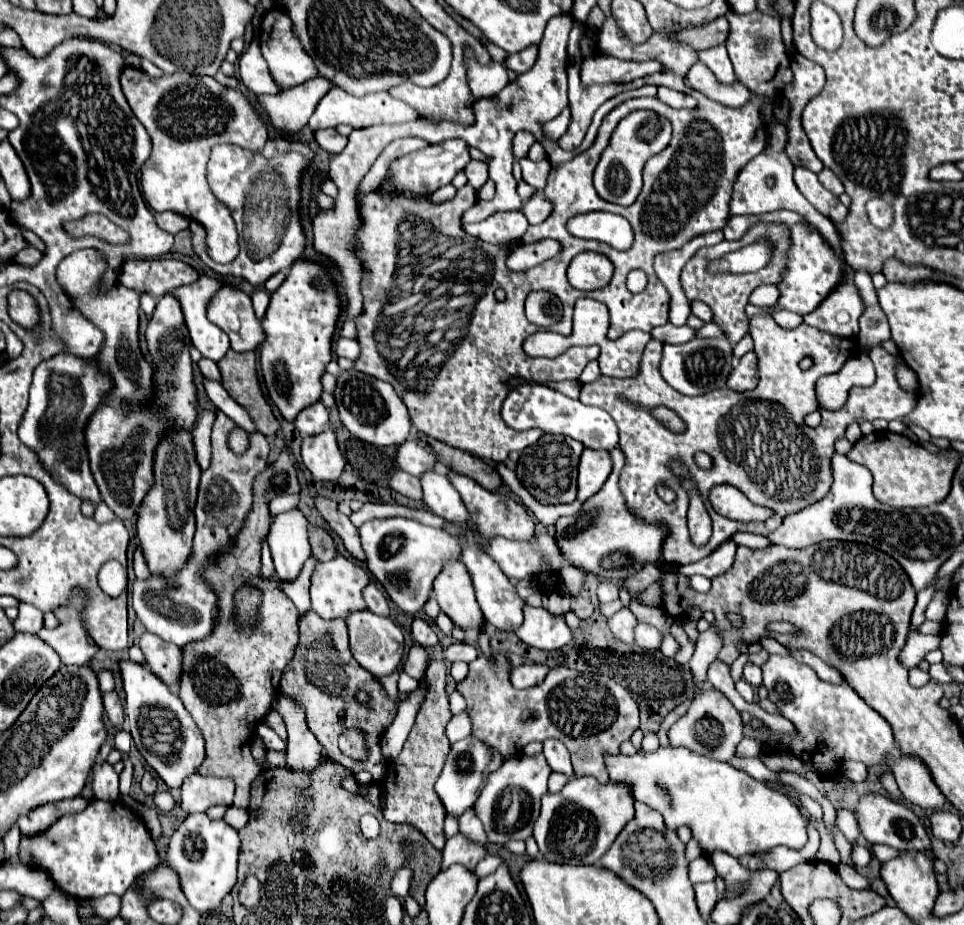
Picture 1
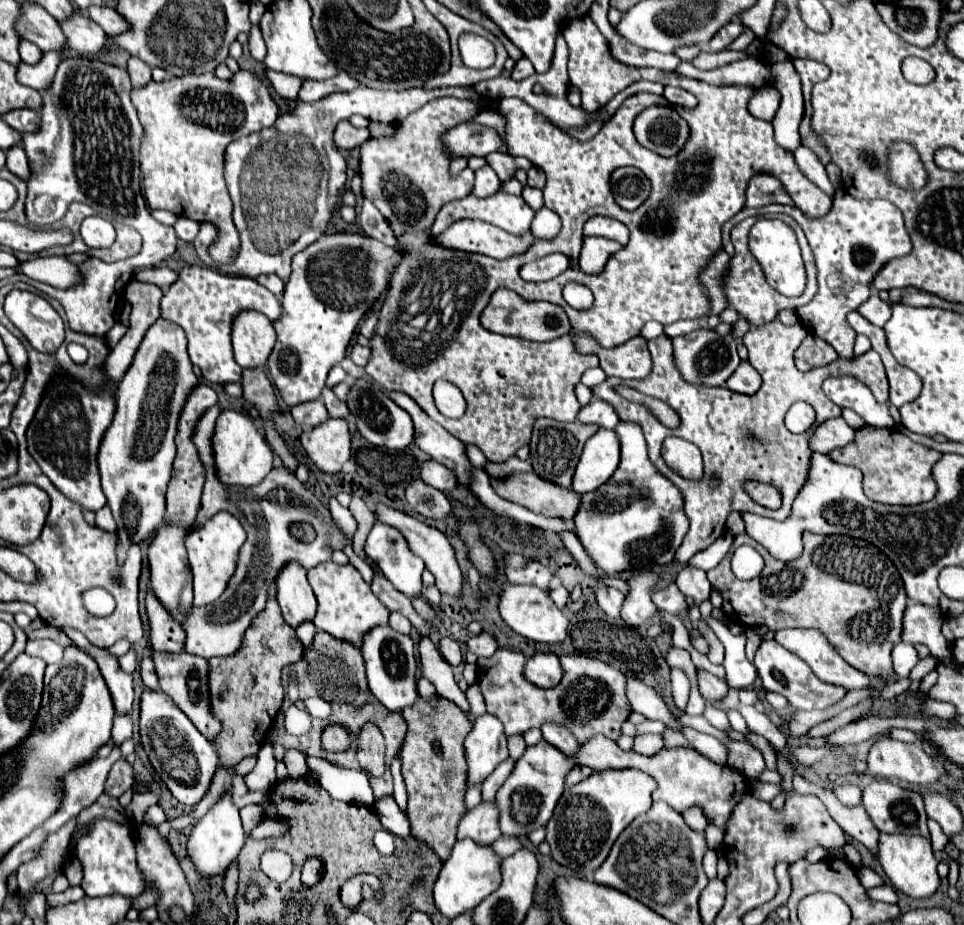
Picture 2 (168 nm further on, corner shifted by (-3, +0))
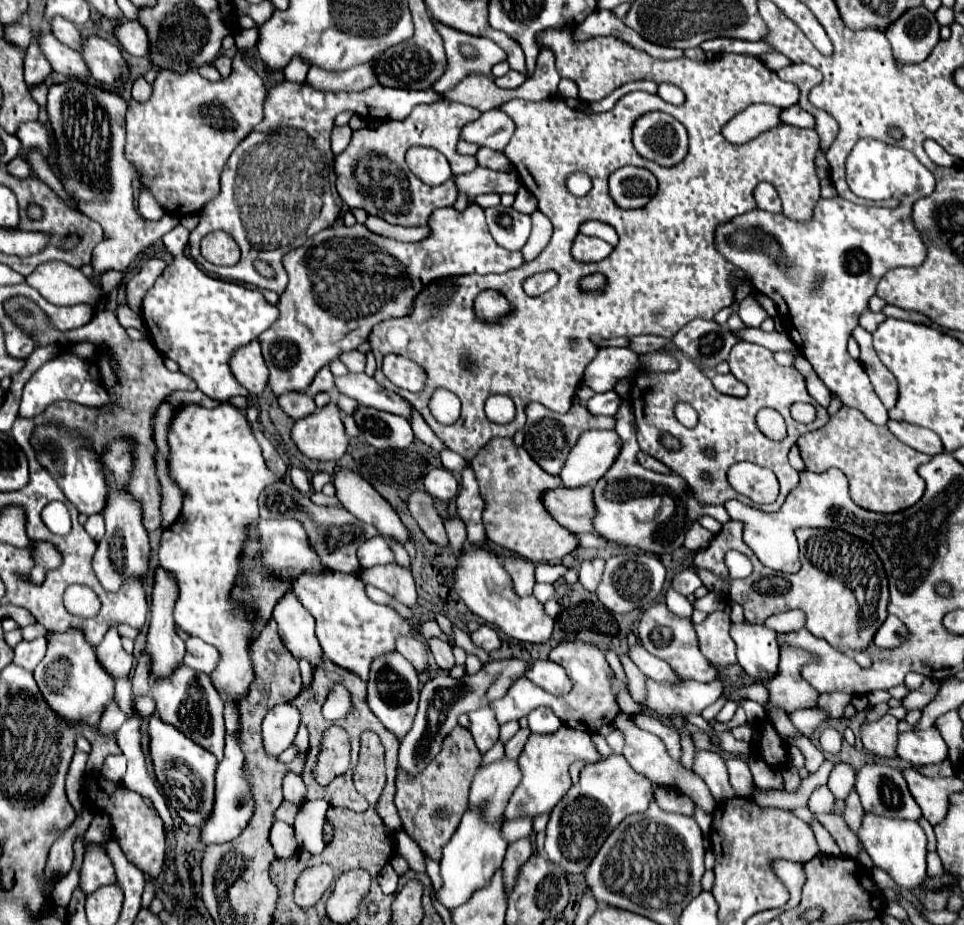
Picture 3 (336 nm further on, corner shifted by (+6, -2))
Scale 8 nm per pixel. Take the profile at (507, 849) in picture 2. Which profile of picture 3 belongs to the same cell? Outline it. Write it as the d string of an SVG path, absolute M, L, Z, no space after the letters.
M518 818L514 822L504 822L500 832L508 844L512 844L520 838L526 838L532 832L532 818Z

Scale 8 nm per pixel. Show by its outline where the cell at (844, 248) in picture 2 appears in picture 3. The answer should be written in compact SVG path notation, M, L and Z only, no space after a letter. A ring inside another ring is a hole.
M836 196L820 198L814 208L814 218L808 224L788 220L784 214L772 214L756 208L734 216L716 230L716 250L736 268L744 270L758 292L768 296L780 294L784 298L788 306L784 326L788 330L798 330L798 334L790 334L790 338L812 364L824 386L842 402L842 406L860 410L878 426L888 422L888 410L876 396L860 362L850 358L846 342L852 328L858 326L858 314L868 308L868 298L875 295L878 280L884 276L884 272L898 266L918 266L924 262L926 248L920 234L914 230L910 214L912 206L862 206ZM740 228L762 228L776 234L784 254L792 258L794 268L784 272L756 250L732 248L728 244L728 236Z

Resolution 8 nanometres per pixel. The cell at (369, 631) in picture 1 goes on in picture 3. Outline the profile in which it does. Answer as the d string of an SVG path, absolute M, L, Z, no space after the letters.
M388 652L380 658L374 658L370 666L370 678L368 678L368 706L380 718L380 722L390 732L394 732L400 740L406 736L406 732L412 726L418 708L418 690L420 690L418 674L402 654Z

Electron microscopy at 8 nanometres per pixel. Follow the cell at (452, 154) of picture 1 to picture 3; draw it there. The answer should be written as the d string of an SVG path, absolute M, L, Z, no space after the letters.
M500 110L484 112L478 120L466 124L462 128L460 138L472 144L478 144L480 148L492 148L502 150L510 136L514 132L514 122Z

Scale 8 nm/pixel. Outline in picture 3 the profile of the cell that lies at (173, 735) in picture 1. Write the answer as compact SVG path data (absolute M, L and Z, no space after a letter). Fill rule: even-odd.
M156 714L148 718L148 734L150 734L150 756L154 764L154 774L160 786L164 788L170 806L190 826L202 826L214 802L214 770L216 770L214 754L204 750L196 742L190 742L190 738L186 738L172 724L162 722L162 718ZM188 798L190 798L190 806L186 802Z

